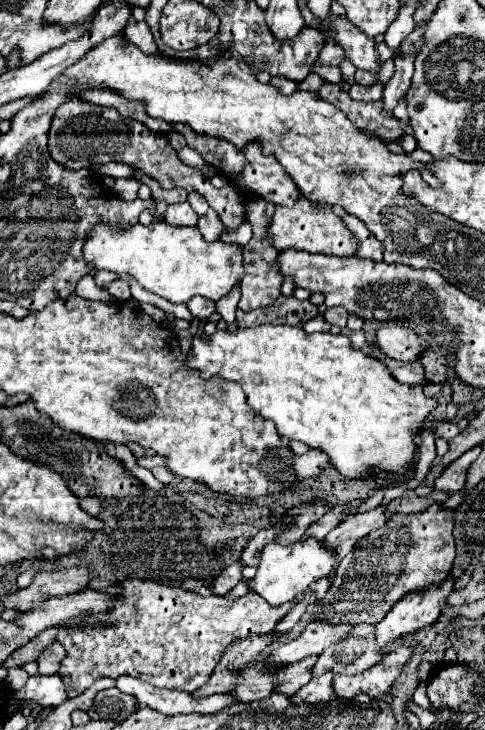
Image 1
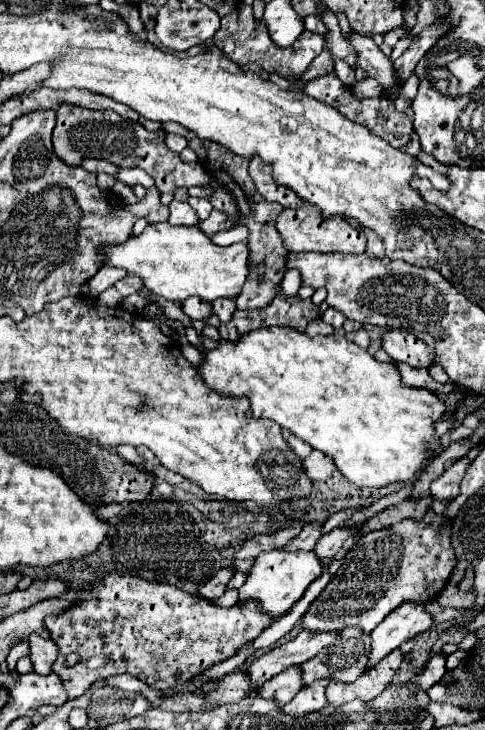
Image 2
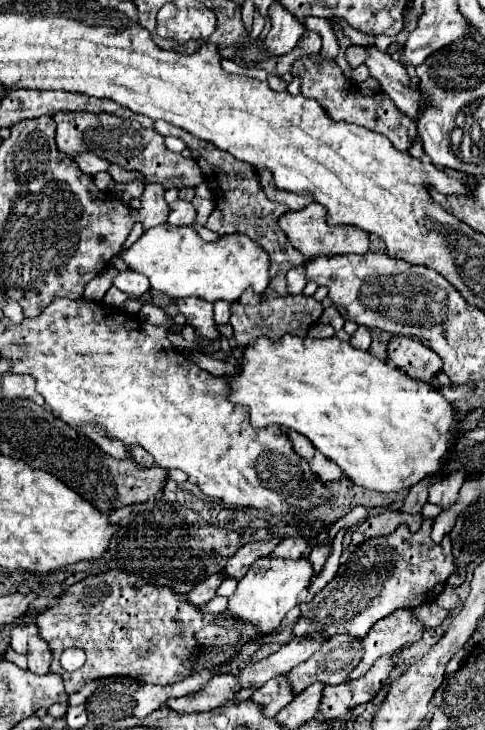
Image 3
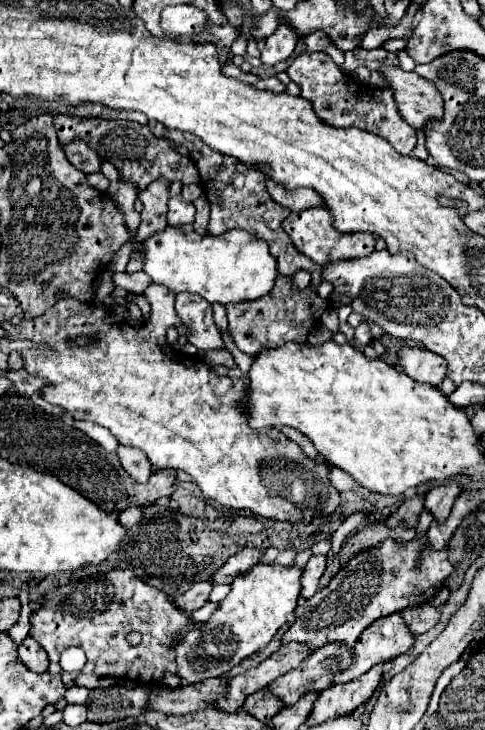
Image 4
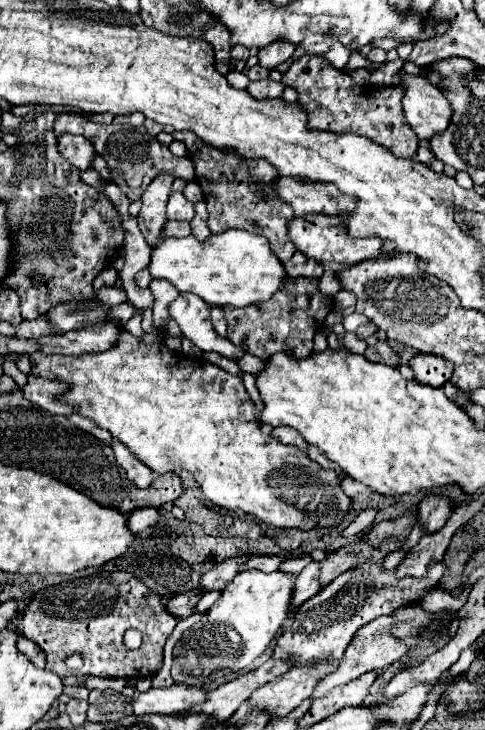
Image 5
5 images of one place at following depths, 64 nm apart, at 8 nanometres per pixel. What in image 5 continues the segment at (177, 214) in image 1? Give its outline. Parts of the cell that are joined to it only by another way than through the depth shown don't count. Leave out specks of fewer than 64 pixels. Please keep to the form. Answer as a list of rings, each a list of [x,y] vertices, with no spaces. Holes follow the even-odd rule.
[[[172,192],[166,208],[166,216],[170,220],[192,220],[194,216],[194,204],[184,198],[182,192]]]

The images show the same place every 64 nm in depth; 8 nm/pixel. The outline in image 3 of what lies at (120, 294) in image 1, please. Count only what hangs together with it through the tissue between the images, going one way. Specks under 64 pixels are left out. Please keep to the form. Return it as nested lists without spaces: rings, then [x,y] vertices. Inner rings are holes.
[[[120,272],[114,278],[114,286],[118,290],[128,292],[128,294],[134,294],[134,296],[142,296],[150,288],[148,278],[144,274],[138,274],[138,272]]]

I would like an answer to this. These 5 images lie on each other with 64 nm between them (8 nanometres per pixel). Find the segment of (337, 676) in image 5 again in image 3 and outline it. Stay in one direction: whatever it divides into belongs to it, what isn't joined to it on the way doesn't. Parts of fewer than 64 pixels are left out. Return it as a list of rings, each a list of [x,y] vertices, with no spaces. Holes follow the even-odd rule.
[[[400,610],[392,612],[392,616],[386,616],[384,620],[378,620],[372,630],[362,638],[362,650],[364,656],[356,670],[348,674],[348,680],[356,680],[364,676],[372,664],[386,654],[394,654],[400,648],[406,648],[422,638],[422,624],[412,616],[412,610]]]

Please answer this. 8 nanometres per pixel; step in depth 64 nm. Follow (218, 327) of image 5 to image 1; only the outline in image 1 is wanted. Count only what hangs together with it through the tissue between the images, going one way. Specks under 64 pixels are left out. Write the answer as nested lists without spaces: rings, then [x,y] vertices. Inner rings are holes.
[[[236,286],[228,296],[220,298],[220,300],[216,302],[216,312],[222,316],[222,320],[224,320],[226,324],[234,322],[234,314],[236,314],[238,300],[240,300],[240,290],[238,290],[238,286]]]

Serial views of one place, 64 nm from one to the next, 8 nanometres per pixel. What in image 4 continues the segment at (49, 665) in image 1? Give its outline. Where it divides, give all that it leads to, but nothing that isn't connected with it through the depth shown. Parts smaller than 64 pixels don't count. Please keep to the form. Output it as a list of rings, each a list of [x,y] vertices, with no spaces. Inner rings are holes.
[[[30,636],[20,644],[18,654],[24,660],[24,664],[28,664],[28,668],[32,668],[32,672],[46,672],[48,670],[48,664],[50,664],[48,654]]]

